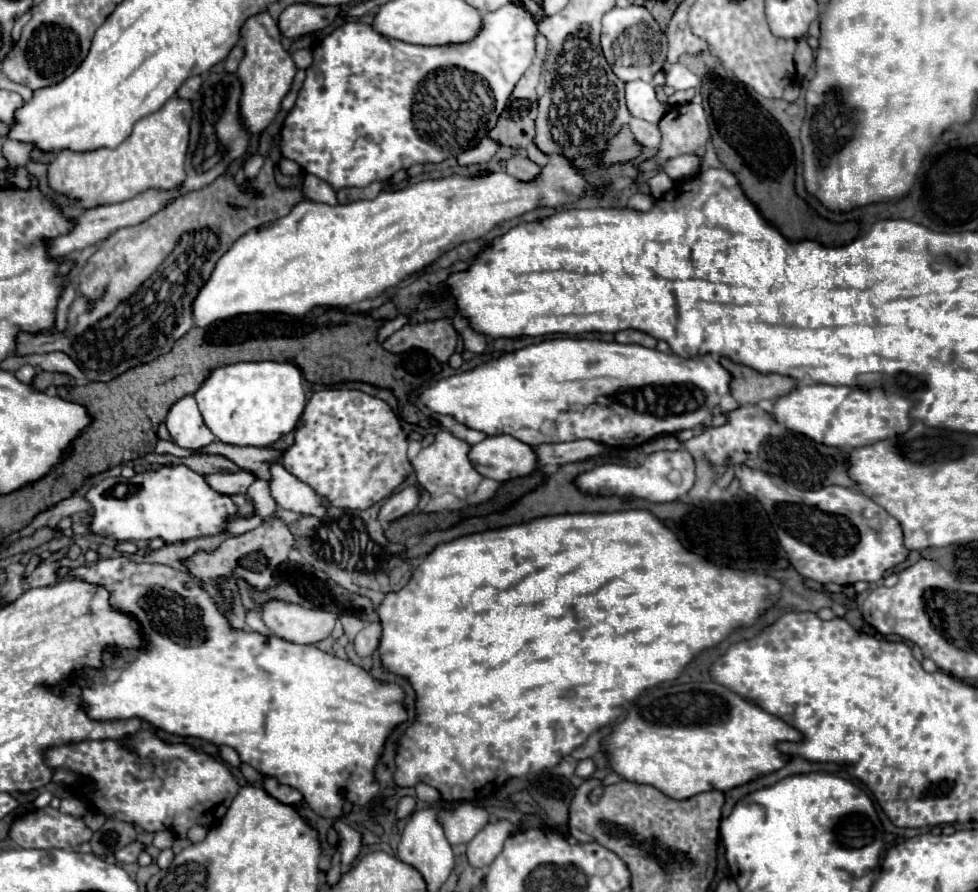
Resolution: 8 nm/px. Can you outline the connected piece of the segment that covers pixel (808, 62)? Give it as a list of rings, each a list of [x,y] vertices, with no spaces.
[[[800,38],[800,40],[796,42],[794,64],[796,64],[798,74],[802,74],[802,76],[810,74],[810,68],[812,68],[812,64],[814,64],[814,50],[808,46],[808,42],[806,42],[804,38]]]

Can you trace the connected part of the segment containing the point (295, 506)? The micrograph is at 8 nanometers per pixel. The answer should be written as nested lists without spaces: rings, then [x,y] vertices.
[[[272,462],[270,474],[270,496],[280,508],[294,510],[298,514],[314,514],[320,518],[326,514],[326,508],[322,506],[322,500],[316,496],[316,492],[308,484],[294,478],[282,464]]]

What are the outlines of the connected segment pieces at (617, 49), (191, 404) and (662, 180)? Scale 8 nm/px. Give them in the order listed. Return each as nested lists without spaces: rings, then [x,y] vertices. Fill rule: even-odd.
[[[644,6],[612,8],[602,18],[602,50],[612,72],[622,82],[644,80],[650,82],[666,62],[666,34]]]
[[[184,396],[172,404],[166,416],[166,428],[172,440],[188,450],[200,450],[216,440],[216,436],[202,422],[194,396]]]
[[[662,172],[650,180],[650,188],[652,188],[654,198],[660,198],[664,192],[668,192],[672,188],[672,180]]]

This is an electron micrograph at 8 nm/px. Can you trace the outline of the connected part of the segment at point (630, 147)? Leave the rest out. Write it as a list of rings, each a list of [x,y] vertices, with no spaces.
[[[624,128],[624,132],[620,132],[620,136],[612,140],[612,144],[608,144],[608,152],[604,152],[604,166],[610,168],[618,162],[632,162],[642,154],[642,150],[644,146],[636,144],[636,140],[632,140],[632,132]]]

